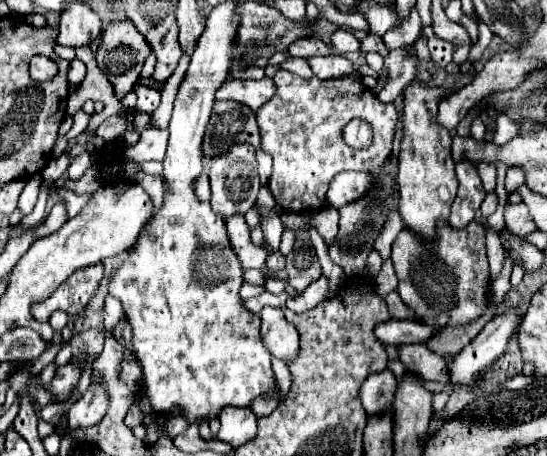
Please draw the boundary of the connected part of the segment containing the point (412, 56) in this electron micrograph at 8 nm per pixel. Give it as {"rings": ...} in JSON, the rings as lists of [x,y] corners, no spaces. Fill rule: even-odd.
{"rings":[[[414,44],[392,50],[386,56],[384,64],[390,70],[390,80],[388,80],[386,88],[377,94],[377,97],[381,102],[389,104],[398,98],[398,94],[404,90],[404,86],[408,86],[408,82],[414,80],[414,70],[416,70],[416,48],[414,48]]]}

